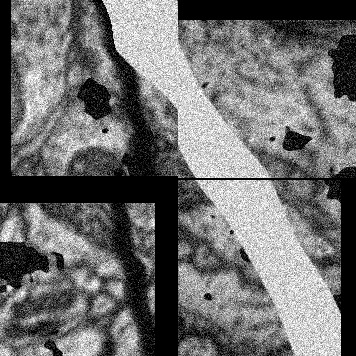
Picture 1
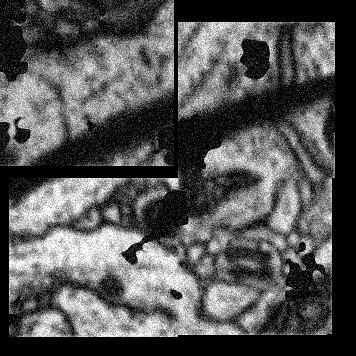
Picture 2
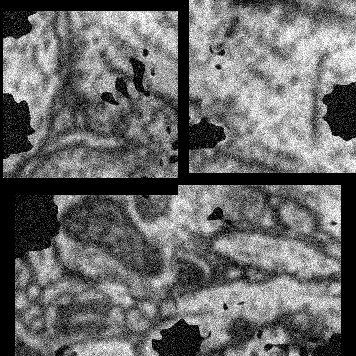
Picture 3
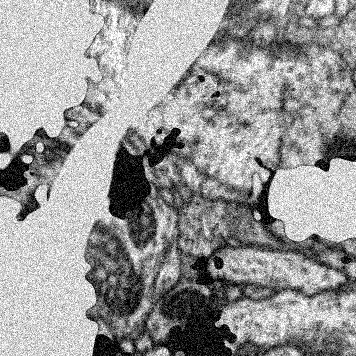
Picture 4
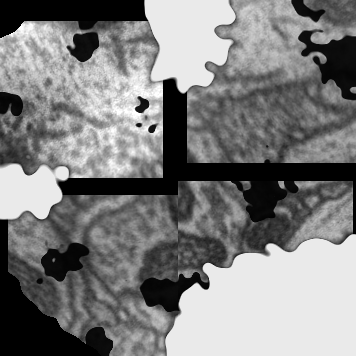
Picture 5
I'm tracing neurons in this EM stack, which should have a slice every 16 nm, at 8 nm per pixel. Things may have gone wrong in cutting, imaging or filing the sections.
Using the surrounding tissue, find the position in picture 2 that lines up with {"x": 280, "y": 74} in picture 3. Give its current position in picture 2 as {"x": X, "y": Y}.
{"x": 99, "y": 111}

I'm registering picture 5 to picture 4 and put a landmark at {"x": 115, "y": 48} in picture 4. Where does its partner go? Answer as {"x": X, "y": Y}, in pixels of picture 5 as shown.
{"x": 99, "y": 64}

